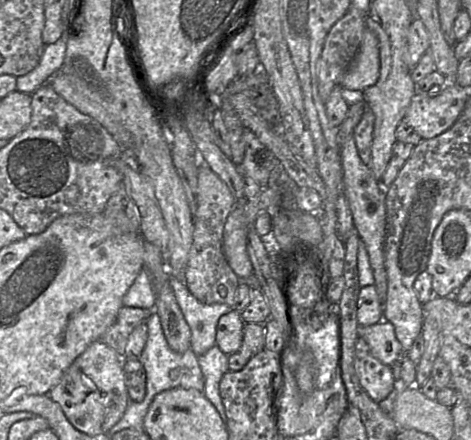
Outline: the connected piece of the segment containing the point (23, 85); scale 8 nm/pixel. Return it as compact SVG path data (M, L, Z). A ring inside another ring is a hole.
M67 31L54 44L45 45L38 65L24 76L17 77L16 90L22 93L32 94L62 68L65 53Z

